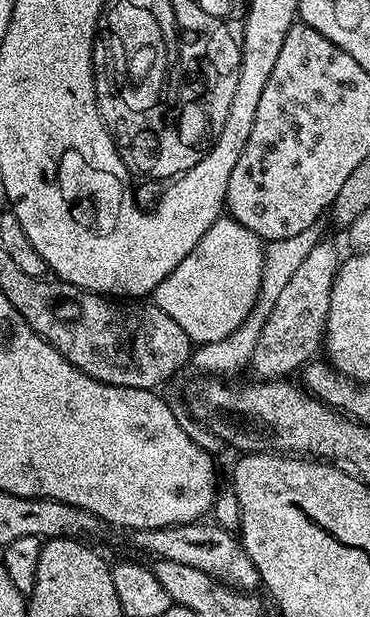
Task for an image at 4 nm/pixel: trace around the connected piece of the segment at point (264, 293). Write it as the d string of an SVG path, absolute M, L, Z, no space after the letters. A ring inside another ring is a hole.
M302 232L299 235L294 235L293 238L270 241L264 247L262 282L253 310L246 316L245 322L233 334L227 335L225 339L222 339L221 342L198 345L192 351L191 364L193 368L195 366L199 371L203 372L201 374L207 376L233 378L236 377L233 375L239 373L243 368L245 370L250 365L252 352L256 349L261 330L264 329L269 314L273 312L273 303L277 302L278 295L284 290L294 271L305 260L310 245L310 235Z

